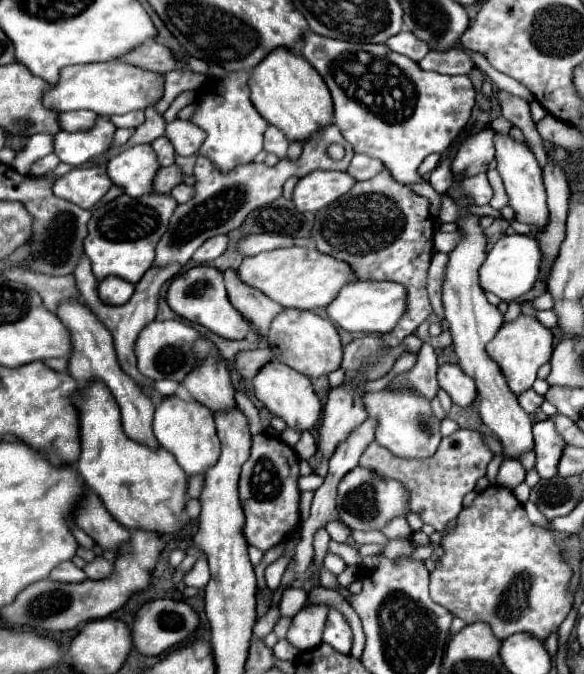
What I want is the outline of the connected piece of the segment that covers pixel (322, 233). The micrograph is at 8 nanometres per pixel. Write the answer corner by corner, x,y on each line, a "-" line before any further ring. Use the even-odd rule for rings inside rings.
384,171
368,181
358,181
352,191
348,191
338,201
320,209
314,217
314,225
310,231
312,239
316,241
318,251
346,261
354,269
358,279
362,279
362,281
366,281
366,279
368,281
396,281
396,283
406,285
408,309
406,309
400,325
394,331
382,335
384,343
390,347
400,345
402,339
406,335
414,333
414,329
420,323
424,323
428,319
428,315
432,313
432,305
430,305
428,291
426,291
426,275
428,275
432,249
434,249
434,221
432,221
432,215
428,209
430,209
430,201
426,197
412,193
410,187
398,183
388,171

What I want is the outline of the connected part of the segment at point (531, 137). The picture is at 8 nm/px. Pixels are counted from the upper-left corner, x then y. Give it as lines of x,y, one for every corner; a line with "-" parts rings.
499,90
497,98
500,103
502,115
515,127
520,127
524,133
524,139
528,143
528,147
532,149
532,153
538,159
540,169
546,167
546,151
542,147
542,137
536,131
536,123
530,117
530,107
524,99
511,95
506,91

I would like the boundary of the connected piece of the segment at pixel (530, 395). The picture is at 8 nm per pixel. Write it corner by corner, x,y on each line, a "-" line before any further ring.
528,389
526,393
522,393
522,397
518,397
518,403
526,413
534,413
542,405
542,401
544,401
544,397
536,395
534,389

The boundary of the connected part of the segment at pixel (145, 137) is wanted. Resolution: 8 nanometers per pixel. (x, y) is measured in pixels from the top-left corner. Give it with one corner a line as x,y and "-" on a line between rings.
148,107
148,109
146,109
146,121
136,129
134,137
126,144
110,149
106,157
101,160
100,165
106,164
114,156
126,149
130,149
130,147
134,147
134,145
138,145
138,143
140,143
140,145
152,143
154,139
158,139
160,135
164,135
164,127
166,127
166,123
164,123
162,115
158,115
158,113
154,111
154,107

